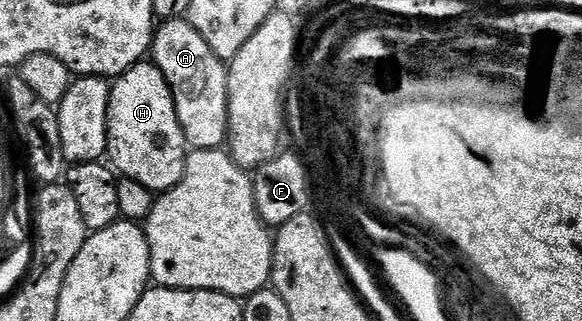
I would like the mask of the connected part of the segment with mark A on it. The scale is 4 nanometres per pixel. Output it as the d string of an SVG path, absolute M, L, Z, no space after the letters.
M184 17L169 18L157 26L150 55L175 95L175 109L189 148L221 148L228 135L227 64L214 55L210 45Z

